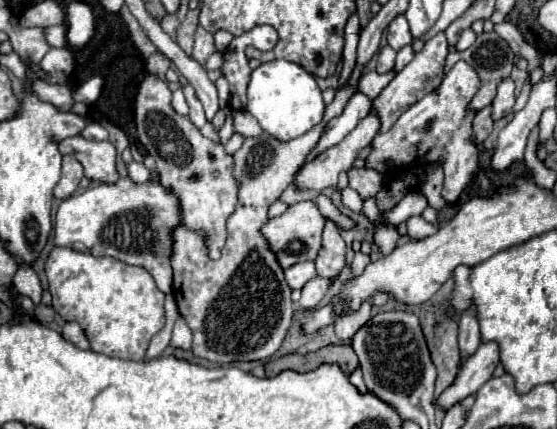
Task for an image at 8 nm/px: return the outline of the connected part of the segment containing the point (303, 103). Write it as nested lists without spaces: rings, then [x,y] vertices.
[[[271,60],[263,62],[251,72],[245,110],[259,122],[259,126],[267,134],[275,136],[277,140],[291,140],[321,122],[325,102],[321,98],[321,90],[315,78],[299,64],[289,60]]]

